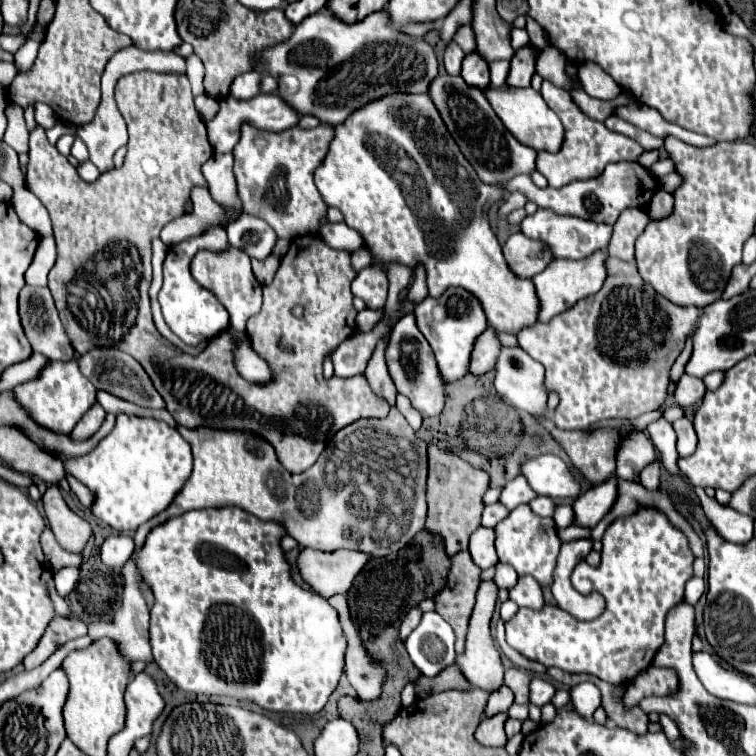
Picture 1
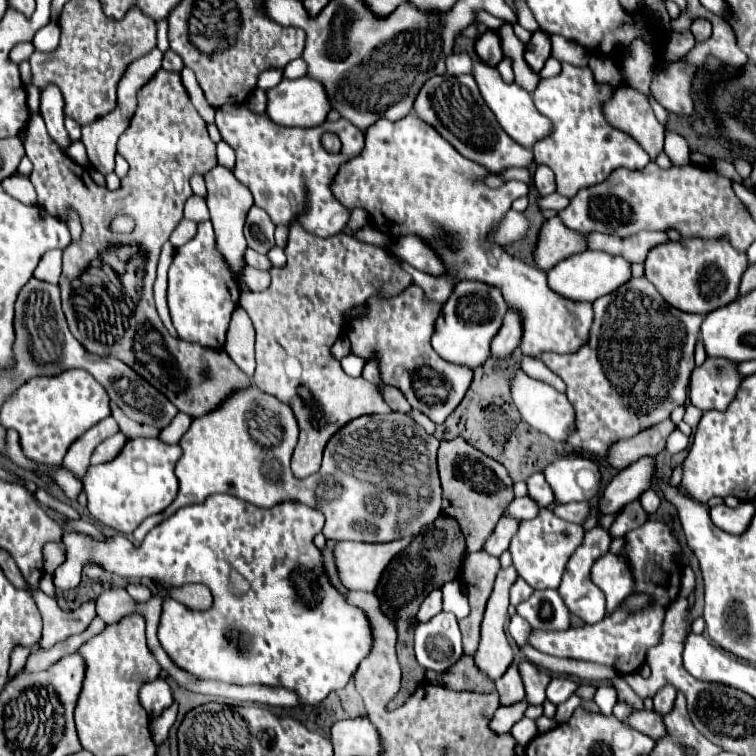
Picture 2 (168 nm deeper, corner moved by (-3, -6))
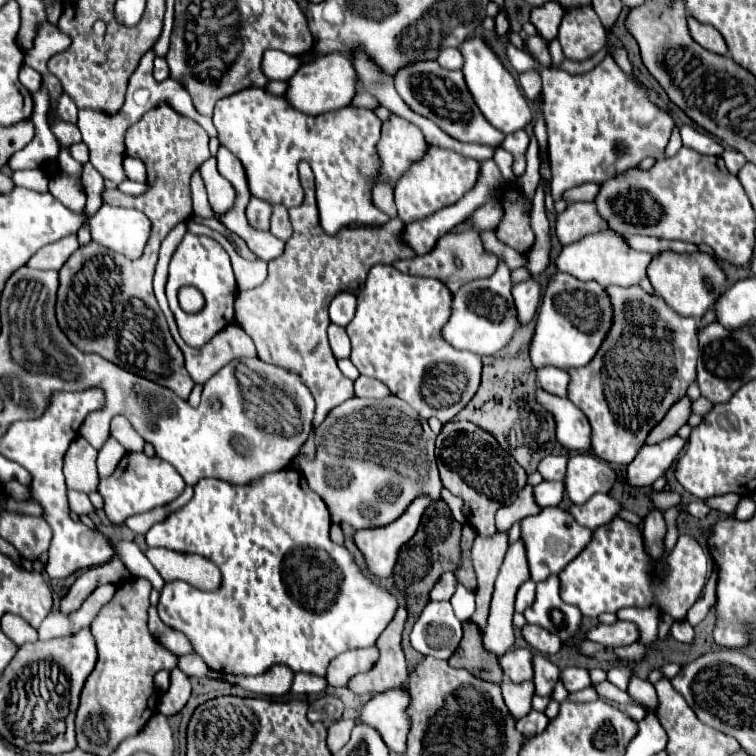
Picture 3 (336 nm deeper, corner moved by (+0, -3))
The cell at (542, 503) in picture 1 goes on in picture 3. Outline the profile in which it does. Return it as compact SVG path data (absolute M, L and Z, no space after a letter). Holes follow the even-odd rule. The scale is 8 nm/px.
M597 493L585 505L571 505L569 513L573 515L573 519L577 523L581 523L589 529L595 529L603 523L609 523L617 515L619 509L621 509L621 505L613 497Z

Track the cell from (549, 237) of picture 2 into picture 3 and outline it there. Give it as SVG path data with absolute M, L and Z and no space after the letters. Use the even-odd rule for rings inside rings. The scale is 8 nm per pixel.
M571 203L563 213L557 215L557 239L561 245L575 243L587 235L601 233L607 229L607 223L599 219L593 203Z

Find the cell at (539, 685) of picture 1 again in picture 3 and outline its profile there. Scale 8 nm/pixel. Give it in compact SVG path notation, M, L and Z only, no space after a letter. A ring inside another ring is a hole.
M567 667L561 671L561 681L565 685L565 689L569 693L573 691L581 691L585 687L591 685L591 679L589 679L589 671L581 669L581 667Z

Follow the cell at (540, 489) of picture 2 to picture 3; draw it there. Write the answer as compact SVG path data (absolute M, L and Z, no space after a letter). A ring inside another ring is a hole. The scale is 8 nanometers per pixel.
M547 455L537 471L541 473L541 477L545 481L561 481L563 475L565 475L565 465L567 465L567 457L561 457L561 455Z

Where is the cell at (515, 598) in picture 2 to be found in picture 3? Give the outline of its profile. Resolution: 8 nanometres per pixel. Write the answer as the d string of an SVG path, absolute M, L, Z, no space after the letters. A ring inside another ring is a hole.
M525 581L525 583L519 587L519 591L517 591L515 609L517 609L519 613L523 613L523 611L533 603L533 599L535 599L535 583Z

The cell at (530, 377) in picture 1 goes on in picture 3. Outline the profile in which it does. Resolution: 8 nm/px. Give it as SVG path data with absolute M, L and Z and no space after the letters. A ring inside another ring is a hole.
M543 389L535 391L535 399L547 413L553 415L555 435L563 447L591 451L591 427L587 423L587 417L583 417L583 411L579 411L579 407L575 407L567 397L557 397Z

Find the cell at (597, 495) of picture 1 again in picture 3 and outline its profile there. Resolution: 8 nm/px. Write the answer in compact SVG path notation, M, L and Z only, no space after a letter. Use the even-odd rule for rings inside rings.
M679 437L665 439L657 445L643 445L637 457L627 465L627 483L633 487L653 485L669 469L683 445L685 441Z

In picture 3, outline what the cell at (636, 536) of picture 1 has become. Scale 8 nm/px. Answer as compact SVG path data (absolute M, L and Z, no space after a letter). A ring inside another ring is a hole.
M613 623L613 625L597 625L587 631L585 639L591 643L599 643L603 647L627 647L639 641L641 633L635 623Z

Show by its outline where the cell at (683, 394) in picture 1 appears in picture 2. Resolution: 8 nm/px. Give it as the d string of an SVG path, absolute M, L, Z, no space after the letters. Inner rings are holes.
M706 356L704 364L694 368L690 380L690 402L700 410L726 410L742 382L736 362Z

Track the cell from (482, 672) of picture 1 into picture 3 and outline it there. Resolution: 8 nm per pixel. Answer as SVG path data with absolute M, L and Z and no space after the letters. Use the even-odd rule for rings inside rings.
M513 543L509 549L507 549L507 555L505 555L505 561L501 565L501 571L499 571L499 577L495 581L495 591L493 591L493 599L491 599L491 611L489 611L489 619L487 619L487 627L483 631L483 647L493 653L495 657L503 657L513 641L515 641L515 635L513 635L513 603L515 603L515 591L529 579L529 571L527 571L527 561L525 561L525 555L523 555L523 543Z

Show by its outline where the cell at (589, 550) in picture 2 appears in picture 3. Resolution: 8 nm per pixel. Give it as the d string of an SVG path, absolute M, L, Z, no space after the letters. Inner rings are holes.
M615 517L611 523L593 529L589 545L571 561L569 567L559 573L561 599L575 605L585 617L597 617L605 611L615 613L623 607L649 607L651 603L657 603L659 609L669 613L675 621L683 621L703 591L707 581L707 565L711 569L711 559L699 541L679 535L675 549L667 557L663 577L653 585L641 533L635 525Z

